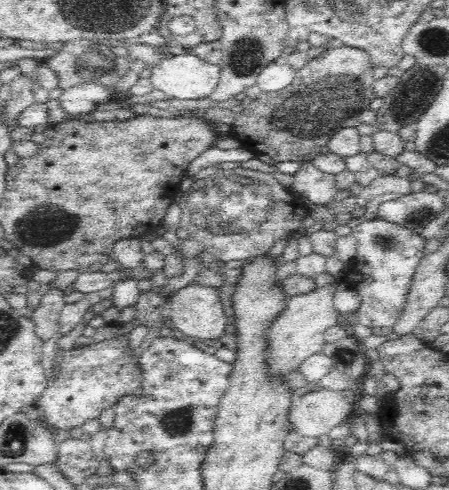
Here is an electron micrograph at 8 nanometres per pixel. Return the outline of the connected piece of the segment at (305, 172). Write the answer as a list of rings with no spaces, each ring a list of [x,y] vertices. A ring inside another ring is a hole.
[[[314,162],[301,163],[301,168],[292,174],[291,191],[307,195],[316,204],[325,204],[335,196],[334,174],[327,174],[317,168]]]

